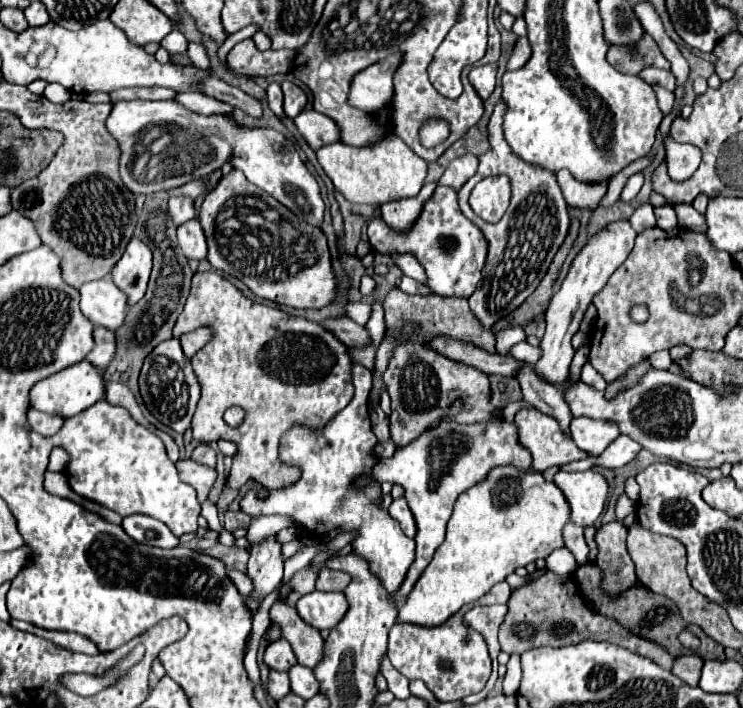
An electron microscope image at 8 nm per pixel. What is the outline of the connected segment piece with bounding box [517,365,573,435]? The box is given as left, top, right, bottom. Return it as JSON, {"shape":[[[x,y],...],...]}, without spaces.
{"shape":[[[525,365],[519,371],[517,379],[521,383],[525,401],[531,403],[541,413],[555,417],[557,423],[563,425],[561,429],[565,431],[565,435],[569,435],[569,423],[571,423],[573,415],[571,415],[571,409],[567,407],[567,403],[563,401],[563,395],[559,393],[559,389],[547,385],[545,381],[539,381],[539,377],[535,377],[531,365]]]}

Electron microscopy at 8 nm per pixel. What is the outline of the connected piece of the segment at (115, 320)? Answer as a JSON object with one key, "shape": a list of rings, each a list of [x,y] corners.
{"shape":[[[111,277],[95,279],[83,283],[79,287],[81,293],[81,313],[97,327],[105,329],[119,329],[125,317],[125,297],[119,287],[111,281]]]}

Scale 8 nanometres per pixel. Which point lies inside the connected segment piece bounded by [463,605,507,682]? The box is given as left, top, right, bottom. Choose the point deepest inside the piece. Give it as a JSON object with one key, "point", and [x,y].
{"point":[485,620]}

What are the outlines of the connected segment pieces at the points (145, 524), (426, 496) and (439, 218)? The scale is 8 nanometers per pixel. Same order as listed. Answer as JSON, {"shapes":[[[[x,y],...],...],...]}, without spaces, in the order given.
{"shapes":[[[[129,515],[123,519],[121,525],[131,539],[145,543],[145,545],[151,545],[151,547],[171,549],[179,543],[179,539],[167,529],[165,523],[151,519],[147,515]]],[[[503,419],[483,421],[479,425],[439,425],[439,429],[423,433],[423,437],[407,445],[407,449],[397,449],[393,457],[381,459],[379,465],[375,465],[373,477],[377,481],[391,481],[405,487],[405,499],[417,523],[415,561],[411,563],[399,591],[391,595],[395,603],[405,601],[407,593],[411,593],[415,581],[429,565],[435,549],[443,543],[445,525],[457,497],[469,487],[481,483],[489,471],[499,465],[513,465],[519,471],[531,467],[531,455],[515,445],[515,423],[505,423]]],[[[437,185],[427,207],[423,207],[419,223],[415,229],[411,229],[411,233],[407,233],[407,237],[391,237],[383,225],[383,219],[371,221],[367,225],[367,235],[372,248],[380,253],[415,253],[427,273],[427,287],[441,297],[471,297],[481,279],[487,241],[479,227],[461,213],[457,205],[457,193],[453,189]]]]}

